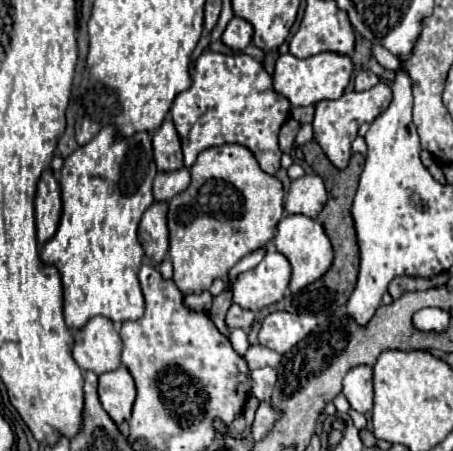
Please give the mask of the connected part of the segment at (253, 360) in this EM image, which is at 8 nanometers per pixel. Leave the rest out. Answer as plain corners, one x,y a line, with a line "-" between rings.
250,345
250,349
246,351
246,361
248,361
248,367
250,371
260,369
264,365
270,365
270,367
277,367
281,362
282,356
272,349
266,349
264,345

